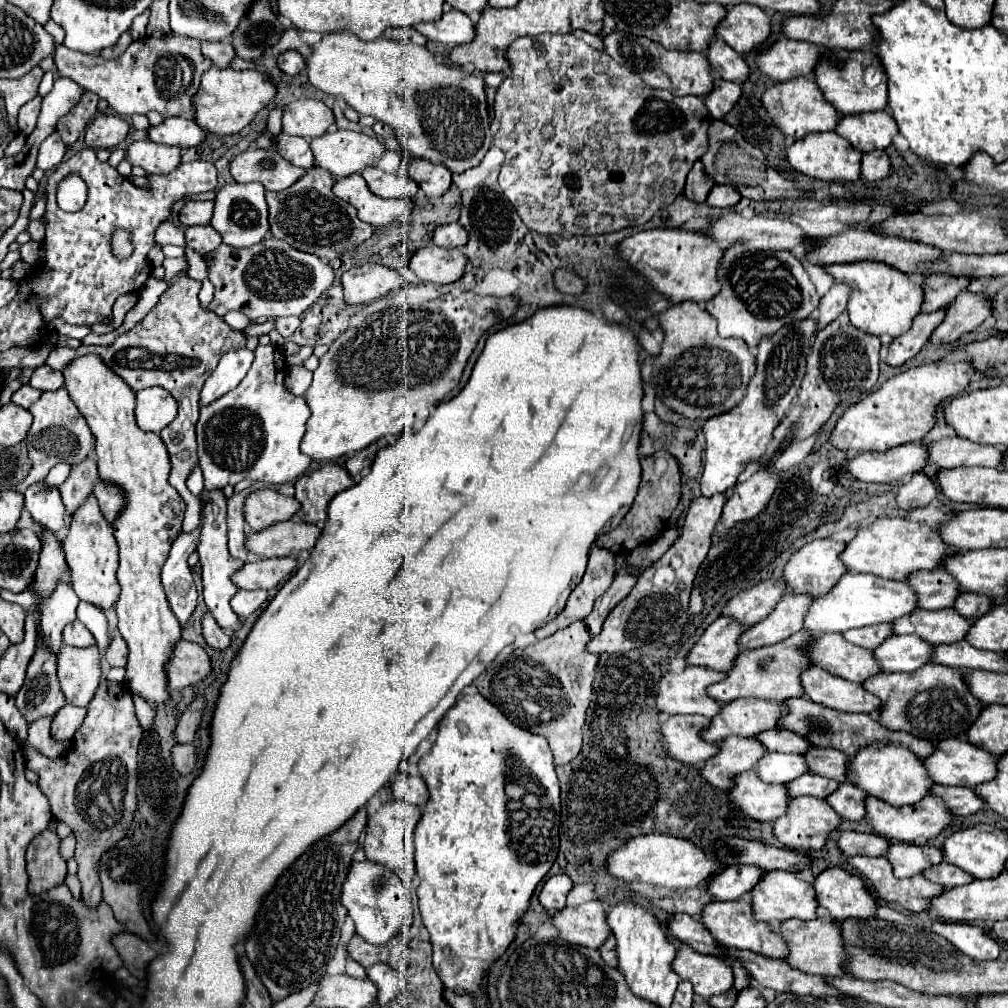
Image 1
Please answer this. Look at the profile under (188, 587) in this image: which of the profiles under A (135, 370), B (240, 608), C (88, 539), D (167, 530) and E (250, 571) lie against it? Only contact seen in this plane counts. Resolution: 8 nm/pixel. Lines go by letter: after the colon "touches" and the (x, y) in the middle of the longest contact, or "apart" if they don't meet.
A: touches (191, 531)
B: apart
C: apart
D: touches (163, 585)
E: apart

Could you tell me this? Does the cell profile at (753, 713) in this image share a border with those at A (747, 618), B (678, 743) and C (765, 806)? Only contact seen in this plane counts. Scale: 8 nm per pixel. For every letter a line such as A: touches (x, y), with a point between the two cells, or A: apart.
A: apart
B: touches (702, 738)
C: apart

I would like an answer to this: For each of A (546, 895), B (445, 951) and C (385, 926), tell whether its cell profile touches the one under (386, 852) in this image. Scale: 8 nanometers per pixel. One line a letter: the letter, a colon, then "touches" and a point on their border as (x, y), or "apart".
A: apart
B: touches (416, 824)
C: touches (381, 863)

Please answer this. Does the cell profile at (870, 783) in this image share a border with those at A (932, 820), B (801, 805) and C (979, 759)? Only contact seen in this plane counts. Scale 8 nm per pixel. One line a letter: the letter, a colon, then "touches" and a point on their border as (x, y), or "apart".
A: touches (895, 805)
B: apart
C: touches (926, 771)

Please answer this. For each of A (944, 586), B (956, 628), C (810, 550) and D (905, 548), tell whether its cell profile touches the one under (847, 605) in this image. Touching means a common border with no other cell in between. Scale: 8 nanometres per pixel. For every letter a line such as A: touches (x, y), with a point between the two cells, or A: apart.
A: touches (913, 590)
B: touches (904, 615)
C: touches (830, 588)
D: touches (874, 575)

